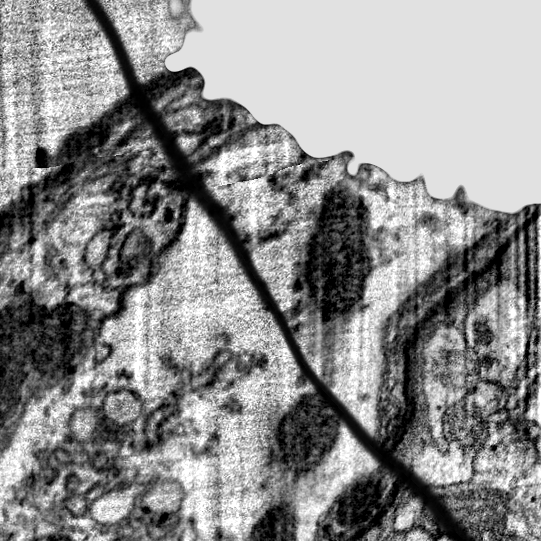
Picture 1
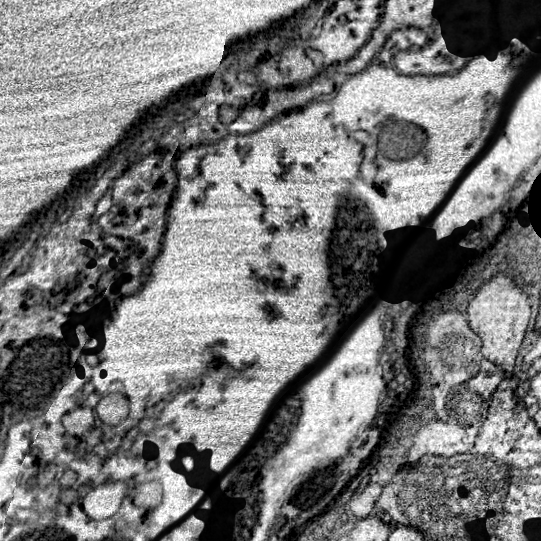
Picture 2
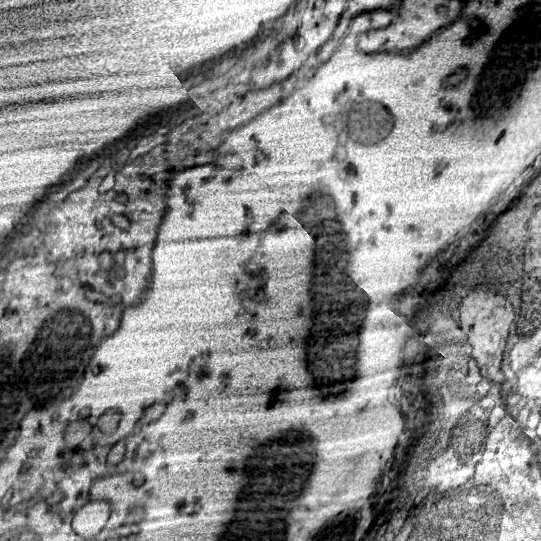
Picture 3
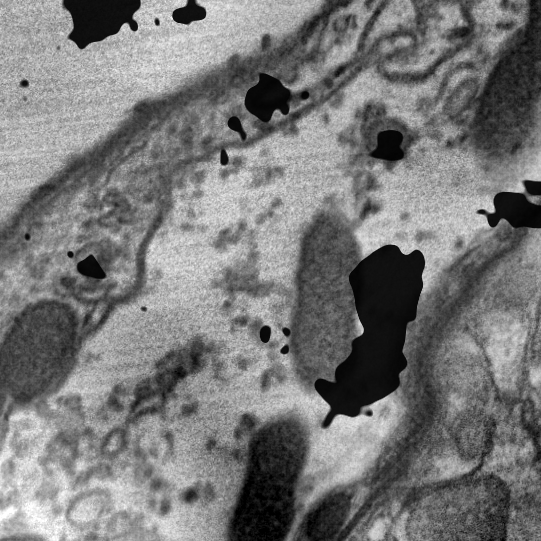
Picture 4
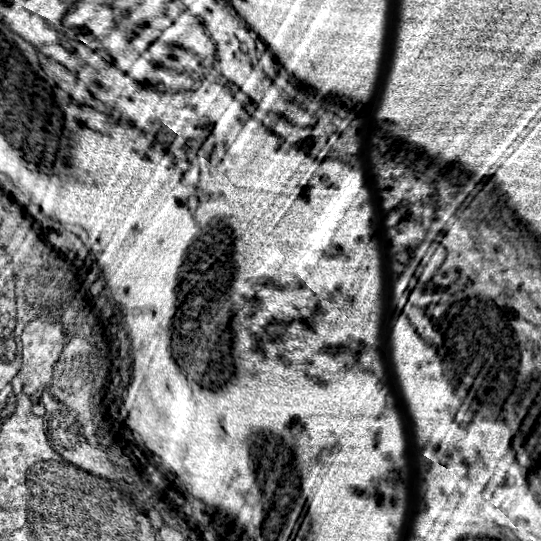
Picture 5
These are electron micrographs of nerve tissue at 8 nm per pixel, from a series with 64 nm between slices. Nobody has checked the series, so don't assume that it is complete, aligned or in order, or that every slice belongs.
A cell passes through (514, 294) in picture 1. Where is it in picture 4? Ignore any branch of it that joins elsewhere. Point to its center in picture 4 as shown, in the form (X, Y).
(504, 330)

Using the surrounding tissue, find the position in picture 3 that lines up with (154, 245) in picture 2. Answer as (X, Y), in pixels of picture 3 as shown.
(147, 256)

